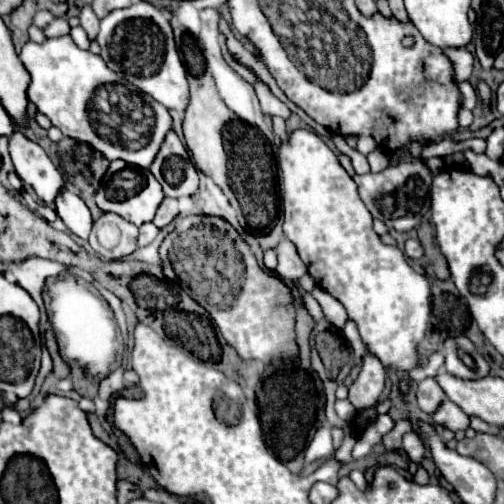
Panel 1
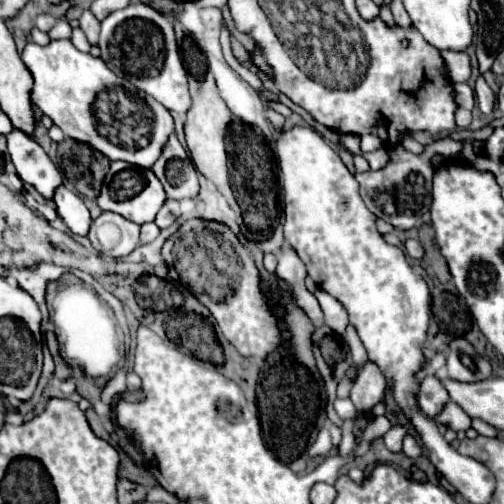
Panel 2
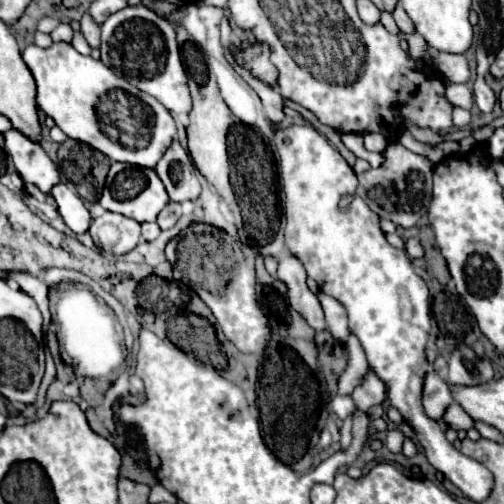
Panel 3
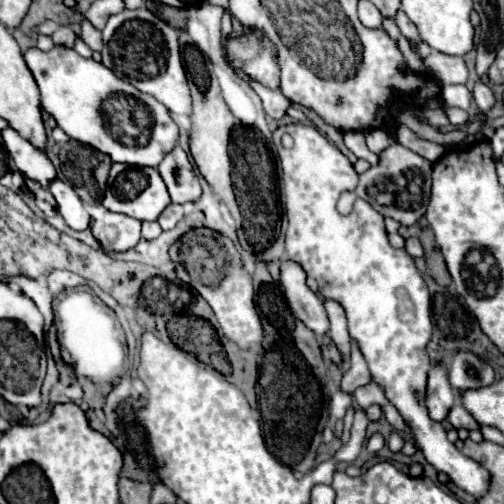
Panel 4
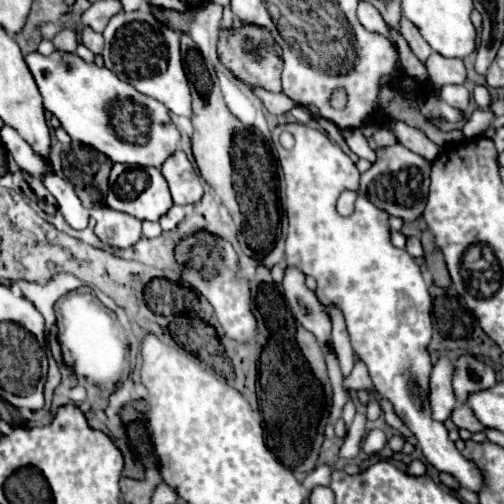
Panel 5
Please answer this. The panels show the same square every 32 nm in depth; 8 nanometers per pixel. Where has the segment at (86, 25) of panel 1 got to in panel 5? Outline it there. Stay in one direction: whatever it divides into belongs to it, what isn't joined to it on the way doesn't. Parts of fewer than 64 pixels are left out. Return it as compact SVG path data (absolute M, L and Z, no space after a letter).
M84 26L82 34L80 34L80 40L86 44L86 48L90 48L94 54L100 54L102 52L102 46L104 46L104 38L102 34L94 32L90 26Z

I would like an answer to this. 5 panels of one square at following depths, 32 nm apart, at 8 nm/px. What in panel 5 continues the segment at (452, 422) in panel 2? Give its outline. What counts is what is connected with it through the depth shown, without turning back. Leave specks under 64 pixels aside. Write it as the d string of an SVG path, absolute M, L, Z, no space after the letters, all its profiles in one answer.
M458 404L454 410L452 410L452 422L458 426L458 428L466 428L470 432L482 432L484 426L476 420L476 416L472 416L472 410L466 406L466 404Z

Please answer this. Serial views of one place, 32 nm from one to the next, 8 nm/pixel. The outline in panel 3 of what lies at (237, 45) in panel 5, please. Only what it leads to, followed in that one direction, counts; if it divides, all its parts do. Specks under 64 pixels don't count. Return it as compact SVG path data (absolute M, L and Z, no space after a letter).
M254 42L250 48L244 48L240 54L236 54L236 62L248 68L256 78L262 82L274 86L276 84L276 68L269 59L269 48L264 44Z

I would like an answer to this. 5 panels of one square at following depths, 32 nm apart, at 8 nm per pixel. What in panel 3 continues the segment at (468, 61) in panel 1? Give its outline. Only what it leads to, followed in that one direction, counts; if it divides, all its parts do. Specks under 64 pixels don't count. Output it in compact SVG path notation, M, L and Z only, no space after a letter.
M434 52L434 68L444 76L446 84L452 82L468 82L470 68L464 54L450 54L450 52Z

